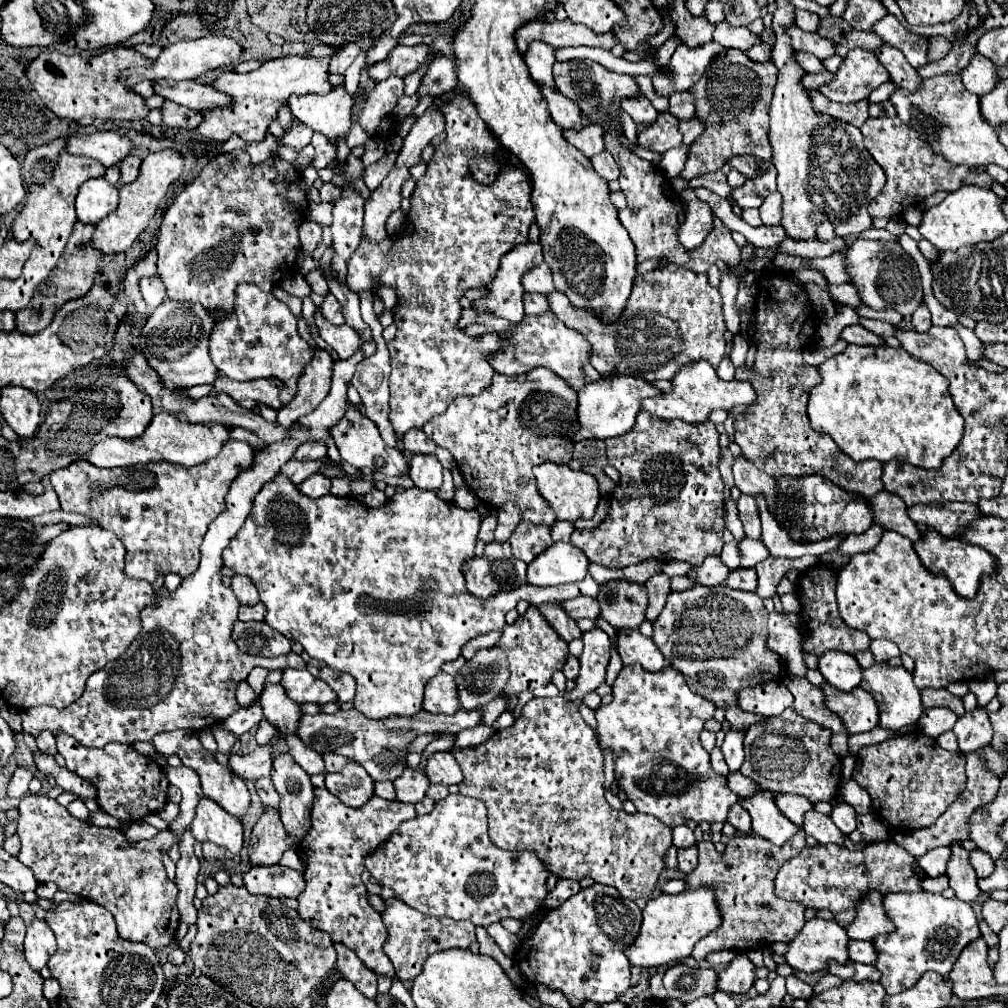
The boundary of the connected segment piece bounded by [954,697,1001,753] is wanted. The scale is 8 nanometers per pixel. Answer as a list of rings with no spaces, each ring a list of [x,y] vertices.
[[[995,697],[984,709],[976,709],[972,713],[966,713],[960,717],[954,725],[954,733],[958,737],[958,745],[962,753],[968,753],[972,749],[982,749],[992,741],[992,725],[988,719],[990,712],[996,712],[1000,708],[1000,701]]]

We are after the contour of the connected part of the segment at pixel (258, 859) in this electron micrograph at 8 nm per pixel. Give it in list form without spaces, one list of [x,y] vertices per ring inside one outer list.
[[[266,809],[250,837],[248,847],[250,865],[252,867],[274,865],[274,861],[280,861],[284,851],[288,851],[292,845],[294,843],[288,837],[278,813],[274,809]]]

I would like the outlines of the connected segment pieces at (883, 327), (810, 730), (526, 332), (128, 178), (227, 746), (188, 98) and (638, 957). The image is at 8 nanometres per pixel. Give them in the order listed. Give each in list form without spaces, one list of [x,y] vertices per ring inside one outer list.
[[[862,318],[859,324],[862,325],[863,327],[866,327],[867,329],[870,329],[870,331],[876,333],[877,335],[881,336],[895,335],[894,327],[891,324],[884,321]]]
[[[792,707],[768,719],[768,725],[752,725],[746,731],[746,759],[740,771],[762,783],[764,789],[802,795],[812,803],[836,801],[842,783],[842,759],[830,747],[832,731],[800,717]]]
[[[546,313],[544,317],[524,317],[522,323],[512,329],[504,331],[508,341],[512,341],[512,349],[504,349],[504,353],[498,353],[492,357],[492,367],[498,373],[504,375],[520,375],[528,373],[534,367],[546,367],[558,373],[572,389],[580,391],[586,387],[586,373],[584,373],[584,363],[588,363],[592,355],[592,345],[582,333],[576,333],[576,329],[566,327],[554,313]]]
[[[128,155],[122,163],[120,163],[120,173],[122,173],[122,183],[124,185],[130,185],[138,179],[140,175],[140,163],[142,159],[136,157],[136,155]]]
[[[214,727],[212,729],[212,733],[214,733],[214,737],[216,737],[216,743],[218,743],[218,751],[222,751],[222,753],[232,753],[232,747],[234,747],[234,743],[236,743],[236,737],[232,735],[232,733],[228,733],[228,731],[222,731],[222,729],[218,729],[218,727]]]
[[[154,81],[156,95],[166,97],[178,105],[196,111],[208,111],[224,105],[232,105],[232,97],[216,91],[212,85],[202,85],[198,81]]]
[[[710,885],[696,887],[692,891],[684,891],[678,895],[660,893],[652,899],[648,899],[644,907],[644,921],[638,939],[632,947],[628,947],[624,953],[630,959],[630,965],[638,967],[652,967],[652,965],[664,965],[676,959],[684,959],[692,953],[694,945],[706,937],[708,933],[716,931],[720,927],[722,915],[718,909],[716,893]]]

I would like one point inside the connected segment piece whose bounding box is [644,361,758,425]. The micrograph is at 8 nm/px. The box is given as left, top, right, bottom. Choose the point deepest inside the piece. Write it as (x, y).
(697, 391)

